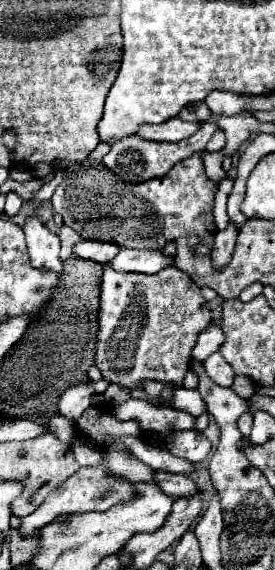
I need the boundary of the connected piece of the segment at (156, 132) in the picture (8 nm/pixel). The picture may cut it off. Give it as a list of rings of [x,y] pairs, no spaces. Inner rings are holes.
[[[168,119],[166,123],[158,123],[158,125],[150,125],[144,123],[140,125],[140,129],[134,133],[140,139],[148,139],[148,141],[182,141],[190,135],[194,135],[194,131],[198,131],[196,123],[184,123],[182,119]]]

